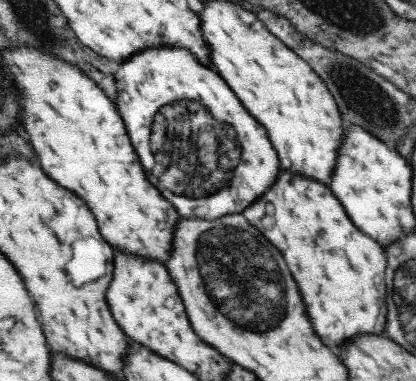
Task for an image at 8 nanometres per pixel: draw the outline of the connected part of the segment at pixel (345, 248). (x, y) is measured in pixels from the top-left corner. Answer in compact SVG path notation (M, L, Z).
M283 171L279 183L245 215L279 247L307 299L317 335L337 347L359 333L381 333L387 327L390 301L386 284L386 247L361 231L331 186Z

